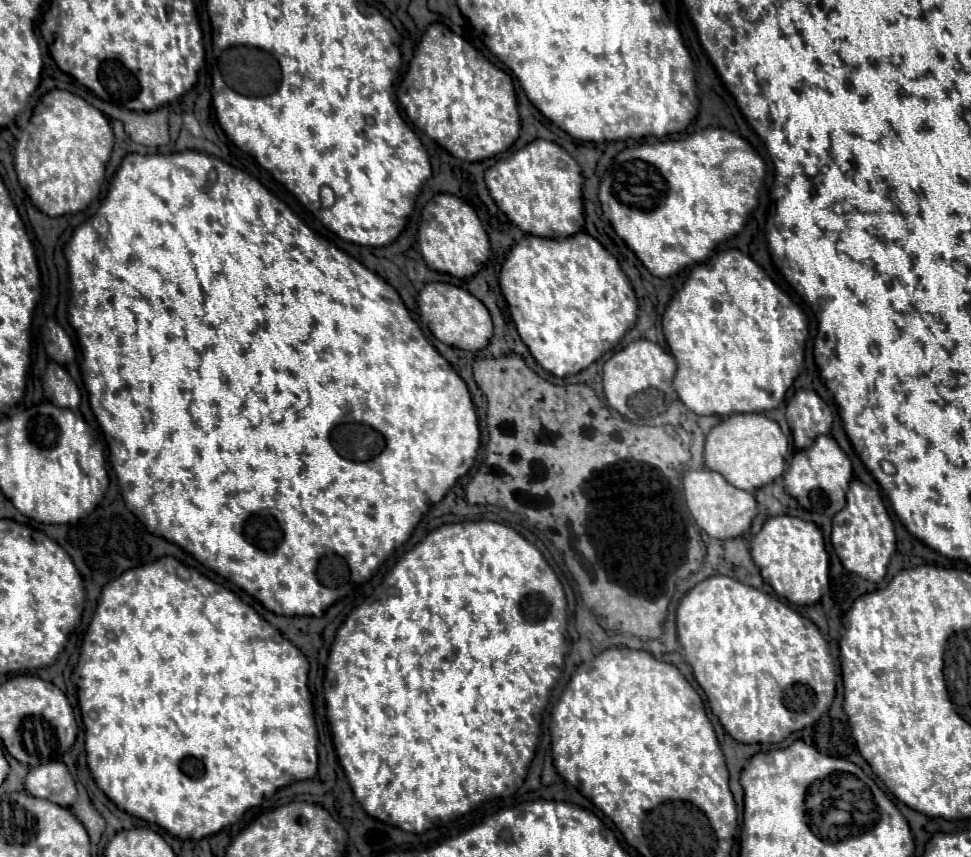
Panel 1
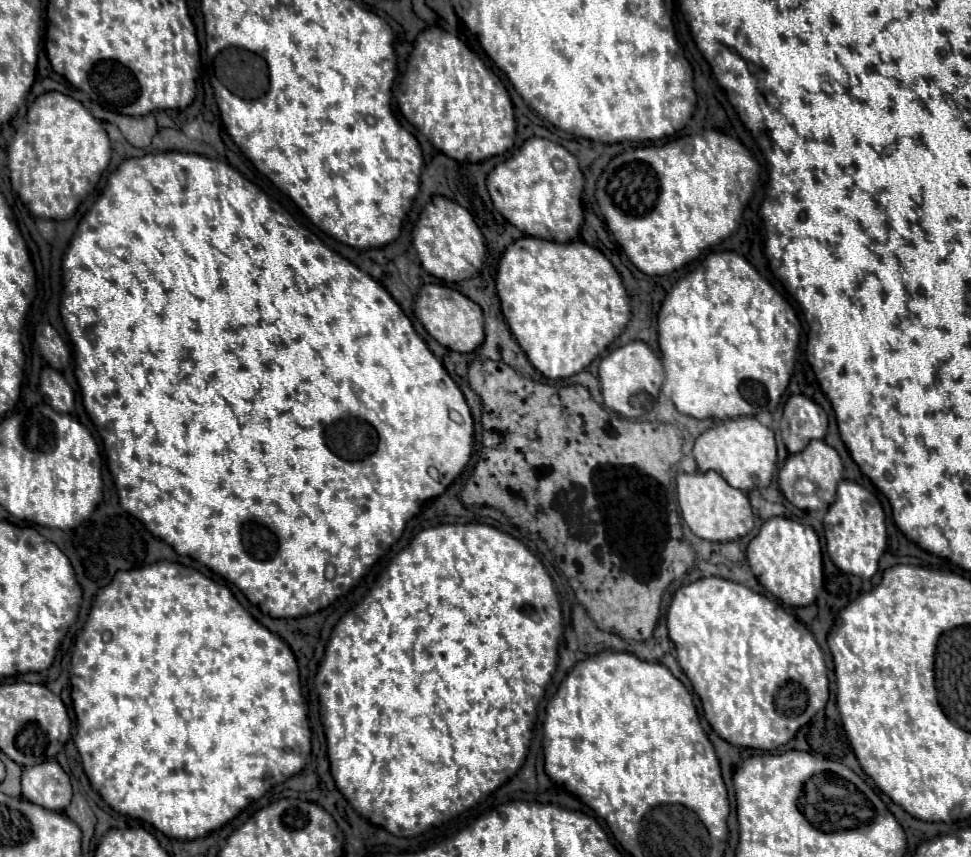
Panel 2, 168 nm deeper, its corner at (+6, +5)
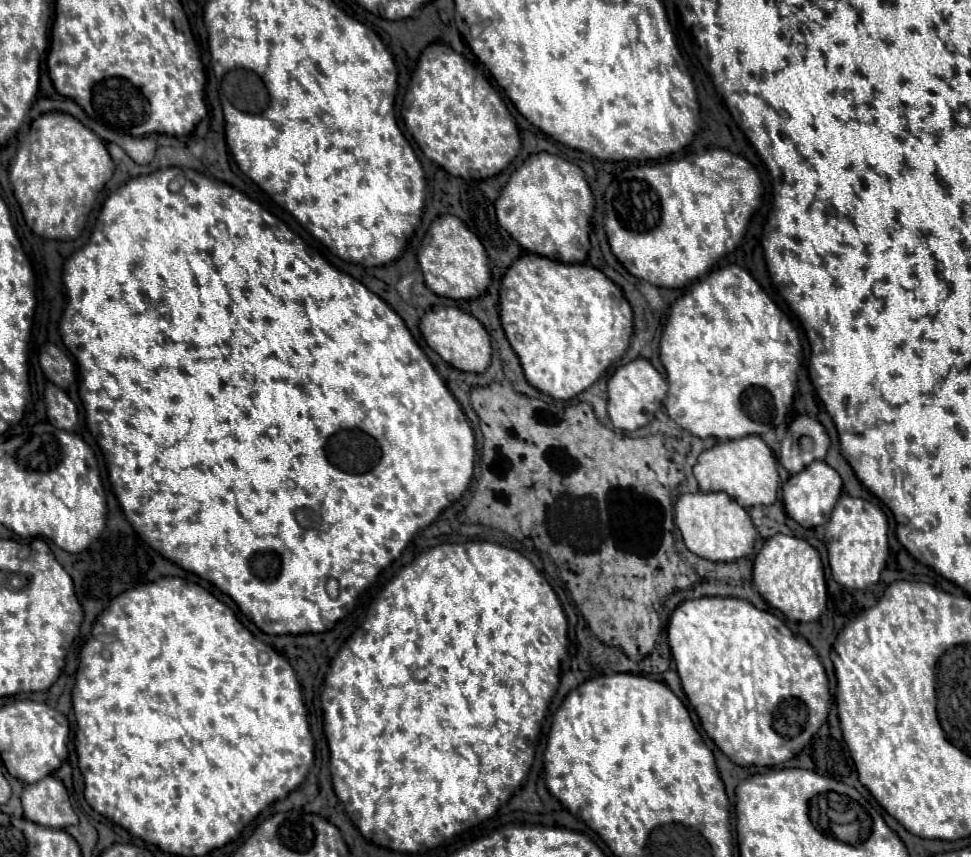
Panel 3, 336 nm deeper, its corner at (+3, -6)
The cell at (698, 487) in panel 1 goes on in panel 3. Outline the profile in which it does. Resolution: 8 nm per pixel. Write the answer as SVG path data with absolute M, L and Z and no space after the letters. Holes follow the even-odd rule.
M684 493L678 497L676 507L676 525L682 533L686 547L698 557L710 561L736 561L740 557L748 557L754 551L756 529L752 525L750 515L744 507L740 507L726 493Z

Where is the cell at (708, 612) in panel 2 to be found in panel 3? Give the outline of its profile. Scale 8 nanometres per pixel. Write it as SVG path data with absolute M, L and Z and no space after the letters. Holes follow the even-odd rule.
M700 597L678 605L670 617L668 643L682 687L696 709L704 731L734 763L748 767L774 767L804 749L828 717L831 694L826 671L810 643L792 633L770 611L756 609L736 597Z

